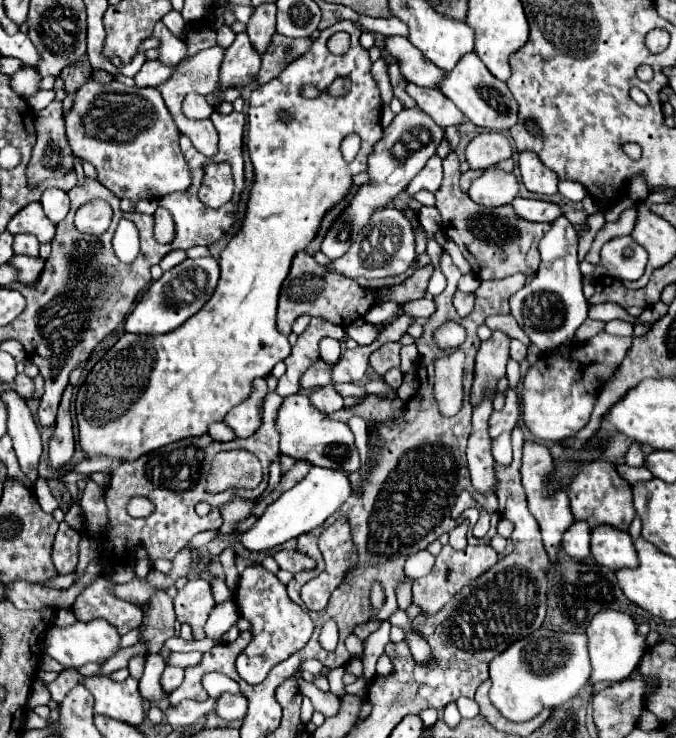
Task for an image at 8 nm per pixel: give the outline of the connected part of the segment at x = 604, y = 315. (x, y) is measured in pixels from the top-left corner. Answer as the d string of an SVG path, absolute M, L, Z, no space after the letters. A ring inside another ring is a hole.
M597 304L597 306L591 306L589 308L589 318L603 320L603 322L609 322L613 318L621 318L621 320L629 320L629 322L637 324L637 318L629 316L627 310L621 308L619 304Z

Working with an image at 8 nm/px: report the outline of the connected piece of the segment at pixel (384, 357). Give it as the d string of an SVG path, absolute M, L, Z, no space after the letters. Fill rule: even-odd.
M387 342L387 344L383 344L379 350L375 350L375 352L371 354L371 358L369 358L373 370L383 376L383 374L385 374L387 370L391 370L393 366L397 368L399 362L401 362L401 360L399 360L399 348L401 348L399 342Z

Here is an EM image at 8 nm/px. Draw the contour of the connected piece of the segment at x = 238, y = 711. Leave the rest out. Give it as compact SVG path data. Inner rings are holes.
M223 694L217 700L215 712L225 722L241 722L247 712L247 700L241 694Z

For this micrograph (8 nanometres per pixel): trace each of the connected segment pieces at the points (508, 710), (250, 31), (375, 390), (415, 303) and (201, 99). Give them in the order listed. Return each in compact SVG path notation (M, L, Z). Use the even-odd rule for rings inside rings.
M541 626L527 638L517 640L489 664L493 706L511 722L527 722L545 708L555 708L579 694L589 682L591 662L585 632L553 632Z
M261 4L261 8L255 8L255 14L247 22L247 36L253 44L253 48L263 56L273 40L275 34L275 4Z
M383 378L373 380L373 382L367 382L365 384L365 390L367 390L367 394L393 394L395 392L395 388L391 388L389 384L385 384Z
M411 300L403 304L405 308L405 316L411 318L429 318L435 312L435 302L433 300Z
M187 94L183 100L183 114L187 118L209 118L213 112L213 106L207 104L205 96L201 94Z

